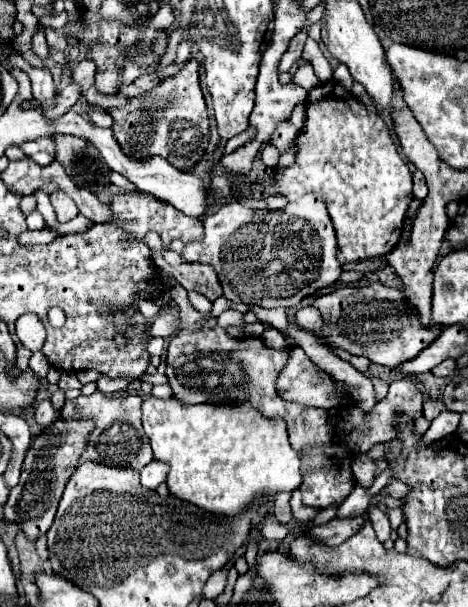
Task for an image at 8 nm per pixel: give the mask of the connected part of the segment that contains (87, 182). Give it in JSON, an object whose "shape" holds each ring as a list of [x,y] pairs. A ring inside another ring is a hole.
{"shape":[[[53,136],[53,140],[55,158],[75,184],[91,192],[103,192],[111,186],[107,180],[109,168],[93,144],[87,144],[87,140],[79,140],[75,136]]]}

